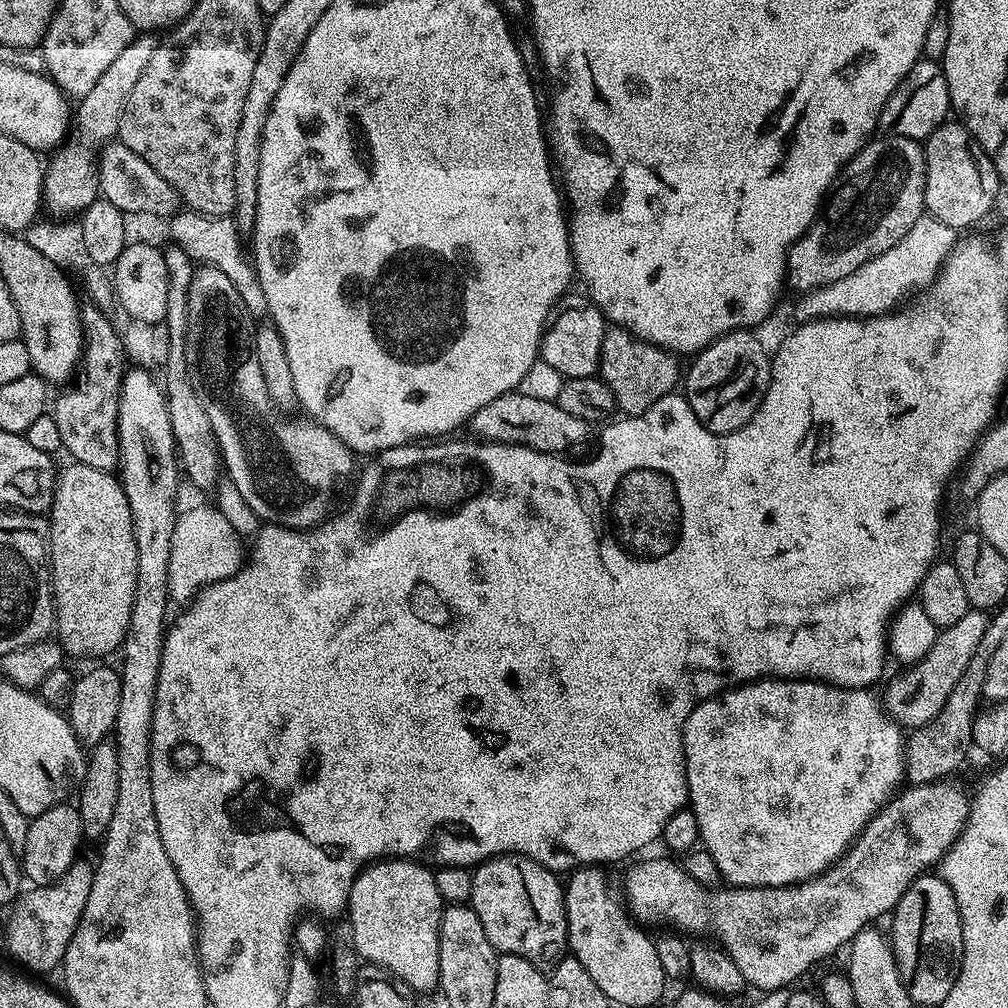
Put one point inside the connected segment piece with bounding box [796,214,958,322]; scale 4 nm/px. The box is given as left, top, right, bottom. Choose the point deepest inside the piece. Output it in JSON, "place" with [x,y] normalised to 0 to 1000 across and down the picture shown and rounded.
{"place":[869,285]}

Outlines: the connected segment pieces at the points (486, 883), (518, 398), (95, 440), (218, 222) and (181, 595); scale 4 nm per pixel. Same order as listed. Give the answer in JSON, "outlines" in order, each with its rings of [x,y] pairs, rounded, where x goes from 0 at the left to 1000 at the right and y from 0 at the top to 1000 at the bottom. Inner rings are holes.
{"outlines":[[[[501,847],[471,858],[468,870],[470,887],[466,899],[470,907],[474,907],[474,915],[478,915],[478,923],[482,923],[482,931],[486,931],[493,945],[516,948],[533,958],[551,958],[561,951],[563,944],[563,912],[560,898],[560,881],[553,866],[521,849]]],[[[515,387],[504,388],[490,399],[478,403],[466,418],[472,424],[471,432],[481,438],[493,440],[520,440],[535,448],[563,449],[563,444],[575,440],[583,433],[584,418],[555,405],[551,399],[538,399],[534,395],[522,395]]],[[[87,300],[82,303],[83,352],[78,370],[79,382],[57,397],[55,394],[50,405],[50,412],[54,419],[58,419],[58,431],[62,431],[63,447],[67,447],[74,459],[102,468],[111,468],[119,458],[119,435],[115,430],[115,421],[119,407],[119,385],[125,368],[123,337],[107,316],[106,313],[96,309],[94,302]]],[[[181,208],[168,217],[169,235],[174,245],[185,250],[196,262],[210,262],[220,268],[231,280],[232,286],[240,296],[244,311],[251,316],[262,315],[266,311],[263,289],[260,288],[258,277],[253,274],[253,267],[240,254],[240,241],[234,222],[229,215],[202,214],[189,208]]],[[[215,503],[187,504],[175,513],[171,541],[169,542],[169,558],[167,559],[167,589],[179,601],[186,600],[196,590],[198,584],[206,583],[212,577],[228,573],[240,563],[240,548],[238,552],[240,533],[234,529],[228,518],[224,516]]]]}

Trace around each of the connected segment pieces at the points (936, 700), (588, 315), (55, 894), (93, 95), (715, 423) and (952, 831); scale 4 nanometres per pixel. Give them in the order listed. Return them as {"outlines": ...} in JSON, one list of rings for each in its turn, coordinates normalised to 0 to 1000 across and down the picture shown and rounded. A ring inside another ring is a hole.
{"outlines":[[[[962,605],[953,613],[952,616],[946,617],[946,621],[936,624],[930,630],[927,641],[923,641],[923,645],[908,659],[898,662],[897,667],[893,667],[881,679],[881,684],[877,687],[877,694],[875,690],[875,701],[877,705],[890,718],[898,723],[904,724],[914,722],[919,716],[923,716],[935,704],[935,700],[938,700],[938,692],[942,688],[942,685],[946,685],[950,673],[954,673],[954,665],[958,665],[958,661],[962,661],[962,653],[966,653],[970,637],[974,637],[974,631],[981,617],[981,612],[972,605]]],[[[563,292],[555,299],[536,334],[535,356],[546,359],[554,371],[563,376],[591,373],[595,368],[595,348],[597,335],[601,328],[601,318],[595,307],[582,293]]],[[[76,850],[69,863],[51,878],[37,878],[25,884],[15,896],[6,925],[13,946],[34,964],[48,964],[63,955],[65,938],[79,914],[89,879],[92,878],[94,856]]],[[[151,34],[136,35],[105,65],[101,77],[93,81],[93,89],[89,93],[78,96],[73,107],[73,122],[69,127],[69,134],[63,142],[55,148],[52,160],[47,160],[44,169],[44,190],[42,202],[60,216],[75,216],[90,204],[97,196],[97,154],[100,147],[108,142],[118,132],[121,121],[121,109],[125,109],[125,101],[129,101],[129,92],[137,77],[141,77],[141,69],[145,69],[145,62],[153,54],[157,46],[156,37]]],[[[742,327],[721,329],[719,333],[709,337],[703,345],[689,350],[688,357],[690,358],[684,365],[682,362],[681,372],[677,377],[677,392],[688,407],[688,411],[694,416],[695,421],[706,429],[727,429],[735,425],[752,407],[752,403],[760,391],[766,374],[764,349],[758,346],[758,341],[752,334],[746,332],[750,331]]],[[[926,776],[924,778],[906,778],[898,781],[896,784],[890,785],[888,789],[881,794],[870,805],[869,809],[861,814],[857,824],[849,830],[847,836],[837,846],[835,852],[826,857],[819,865],[813,866],[813,869],[807,869],[805,873],[800,873],[796,877],[788,877],[781,881],[731,881],[725,882],[726,886],[718,893],[718,935],[716,940],[718,944],[726,951],[728,958],[732,958],[732,962],[736,962],[736,970],[739,977],[755,980],[755,985],[761,986],[770,983],[771,980],[781,980],[789,977],[789,972],[793,970],[797,964],[802,964],[806,960],[806,956],[810,956],[813,952],[817,952],[820,948],[825,947],[831,940],[844,938],[845,932],[848,931],[856,921],[862,920],[872,909],[880,910],[882,906],[888,902],[889,896],[895,891],[895,887],[904,879],[909,870],[920,866],[924,859],[932,858],[940,840],[952,829],[953,822],[960,813],[960,804],[962,801],[961,791],[955,790],[950,783],[940,778],[942,776]]]]}

